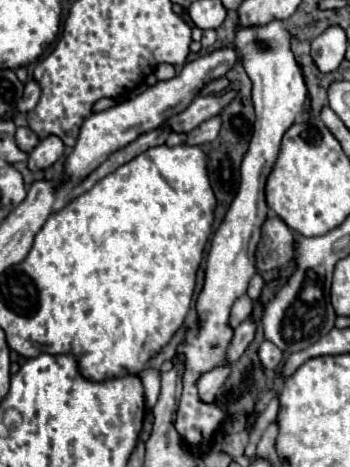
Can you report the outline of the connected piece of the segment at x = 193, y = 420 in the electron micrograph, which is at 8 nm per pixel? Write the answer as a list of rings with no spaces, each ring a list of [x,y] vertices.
[[[274,18],[262,26],[242,26],[236,24],[236,50],[252,80],[252,102],[256,108],[256,124],[250,140],[250,148],[242,160],[242,184],[240,190],[230,204],[224,222],[216,230],[212,238],[212,246],[206,260],[206,280],[204,288],[198,296],[198,324],[188,330],[184,342],[178,346],[178,352],[186,356],[186,372],[184,372],[184,390],[178,406],[176,430],[186,442],[186,446],[208,446],[214,432],[222,430],[226,414],[220,408],[228,400],[216,400],[212,404],[202,404],[198,398],[196,382],[198,378],[212,370],[214,366],[224,362],[226,348],[232,338],[232,328],[228,326],[230,306],[236,298],[246,294],[250,278],[256,274],[256,246],[260,242],[260,228],[268,214],[268,204],[264,198],[266,178],[272,172],[276,158],[280,154],[280,142],[286,130],[294,124],[298,112],[304,108],[306,100],[306,84],[298,62],[290,50],[292,34],[284,26],[282,20]]]

